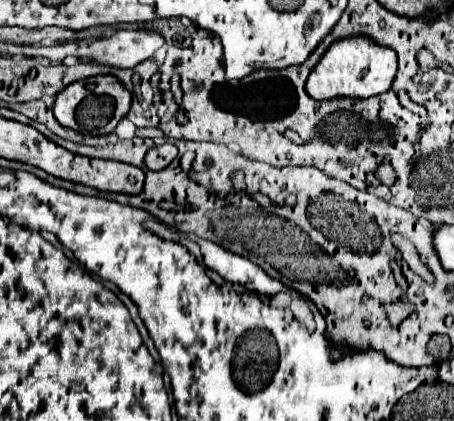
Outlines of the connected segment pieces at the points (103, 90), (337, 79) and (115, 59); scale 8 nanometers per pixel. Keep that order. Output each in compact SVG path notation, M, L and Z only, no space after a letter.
M91 76L91 80L79 80L63 88L55 96L55 118L61 126L73 128L83 136L101 136L115 130L119 120L129 112L131 92L119 84L115 76Z
M349 36L335 40L311 70L305 90L315 100L327 100L337 96L369 98L389 90L397 72L397 54L391 48L377 44L371 36Z
M115 30L109 38L81 42L75 56L93 56L101 64L133 68L151 58L163 44L163 34L157 30Z

